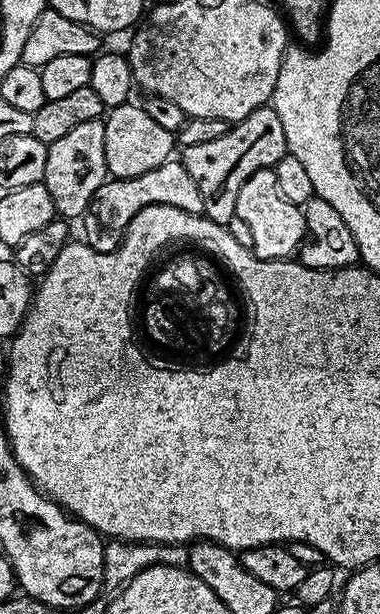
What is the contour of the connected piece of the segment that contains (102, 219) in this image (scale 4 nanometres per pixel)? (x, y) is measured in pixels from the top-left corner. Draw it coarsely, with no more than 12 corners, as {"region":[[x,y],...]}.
{"region":[[183,160],[105,181],[88,213],[124,231],[142,207],[203,214]]}

